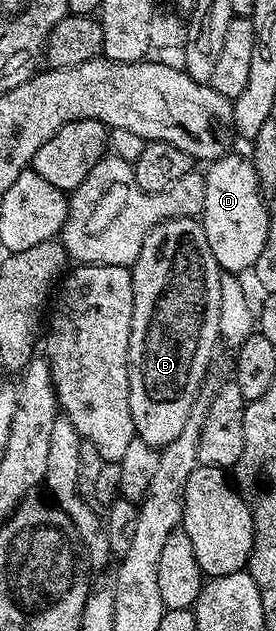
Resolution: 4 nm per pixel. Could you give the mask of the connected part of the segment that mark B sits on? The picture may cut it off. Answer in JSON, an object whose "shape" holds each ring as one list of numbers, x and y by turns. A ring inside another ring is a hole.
{"shape":[[193,216,162,220,144,238,144,246,140,246,140,254,132,266,132,334,128,346,130,359,130,405,132,406,132,422,137,439,148,442,148,446,159,450,166,448,174,438,184,430,184,422,188,422,188,414,195,400,203,391,202,379,206,376,206,367,214,356,214,347,220,344,220,286,224,273,219,268,216,258,212,258,212,250,208,247,208,238,204,238,201,219]]}

